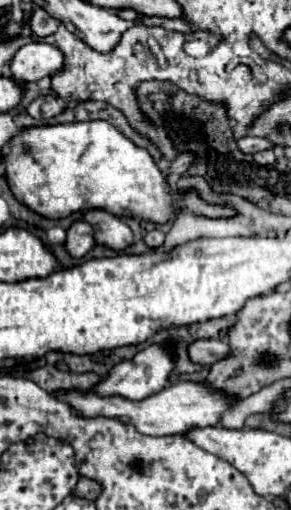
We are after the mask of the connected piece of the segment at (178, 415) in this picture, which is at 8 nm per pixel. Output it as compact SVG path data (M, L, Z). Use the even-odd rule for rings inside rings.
M177 382L161 392L155 392L143 400L125 400L123 396L97 396L93 390L85 392L57 392L59 400L65 400L77 416L93 418L105 416L121 420L123 424L133 424L137 432L149 436L169 436L169 434L185 434L191 428L205 428L205 426L219 426L221 414L235 402L235 398L227 396L225 392L211 392L201 382Z

